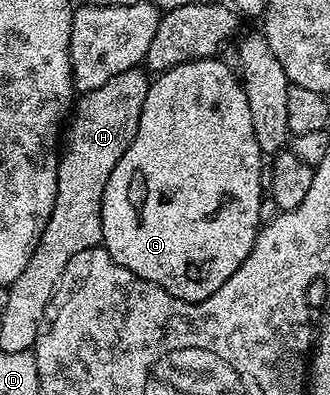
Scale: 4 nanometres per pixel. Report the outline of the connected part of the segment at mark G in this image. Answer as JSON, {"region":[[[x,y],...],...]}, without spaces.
{"region":[[[206,57],[203,61],[189,61],[183,65],[173,65],[167,73],[157,74],[151,80],[148,87],[148,95],[144,95],[144,107],[140,111],[140,123],[136,127],[136,139],[132,139],[128,151],[124,151],[124,155],[120,155],[120,163],[116,163],[116,167],[112,167],[112,175],[108,175],[108,183],[104,187],[104,199],[102,200],[102,245],[108,251],[108,255],[112,255],[112,259],[116,259],[116,263],[120,263],[120,267],[128,267],[128,271],[132,271],[132,275],[140,275],[140,279],[148,279],[152,283],[164,287],[164,291],[168,291],[168,295],[172,295],[176,299],[184,299],[185,301],[203,301],[208,299],[216,291],[220,291],[220,287],[224,287],[224,283],[228,283],[228,279],[232,279],[232,271],[236,271],[236,267],[240,267],[240,263],[244,263],[248,259],[249,252],[252,251],[254,240],[259,232],[260,222],[263,220],[264,165],[262,169],[262,161],[264,161],[264,155],[260,151],[260,143],[256,143],[256,131],[252,131],[252,111],[248,111],[248,99],[246,98],[246,92],[242,90],[239,74],[231,66],[230,69],[222,62],[222,59]]]}

